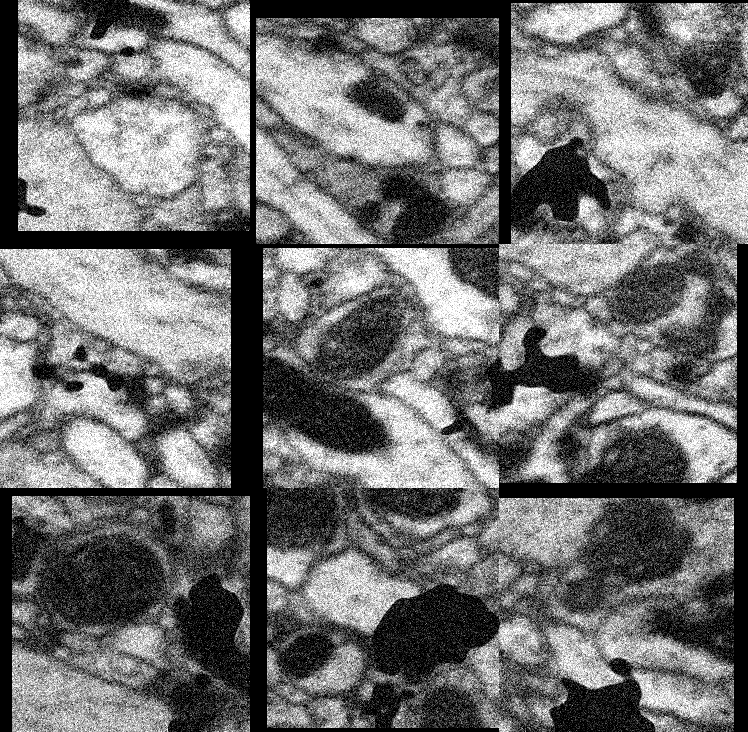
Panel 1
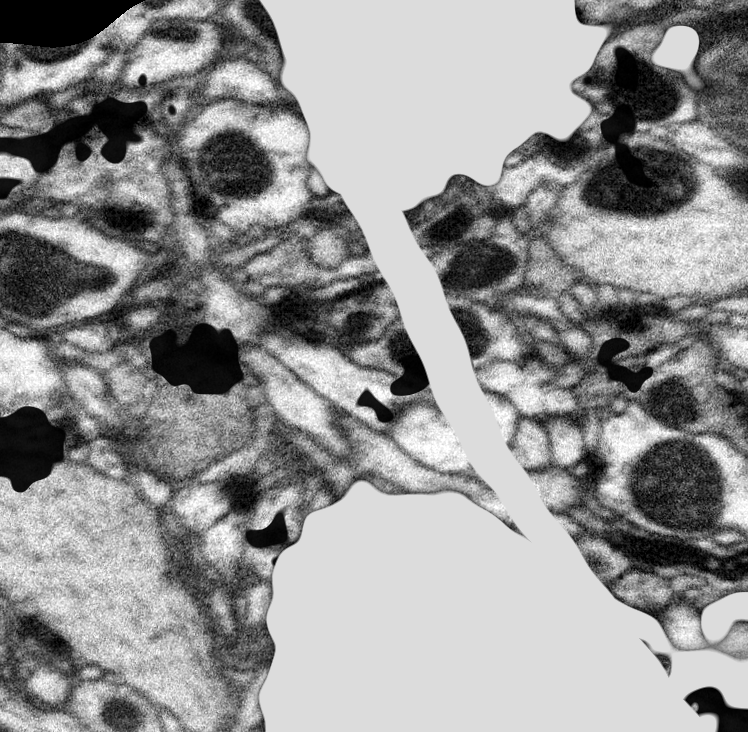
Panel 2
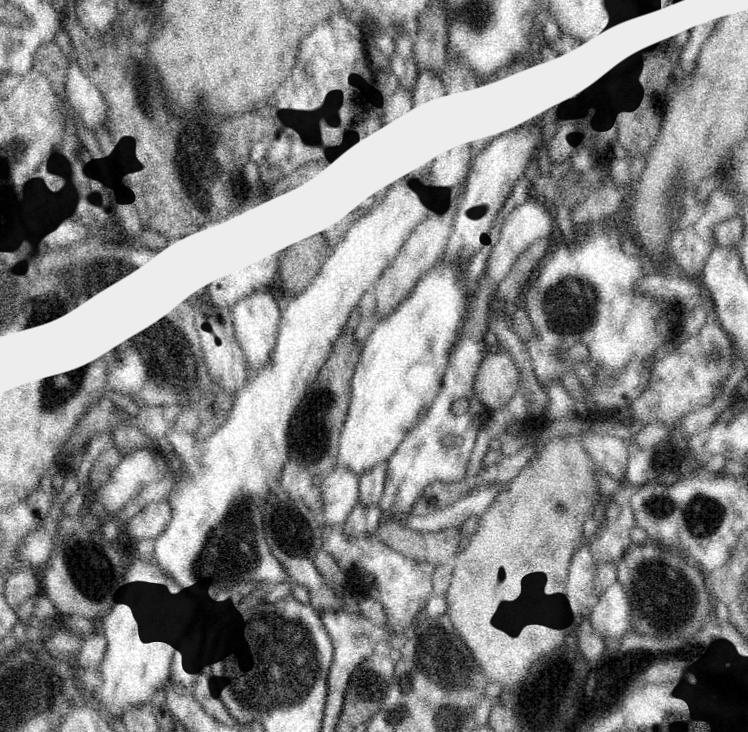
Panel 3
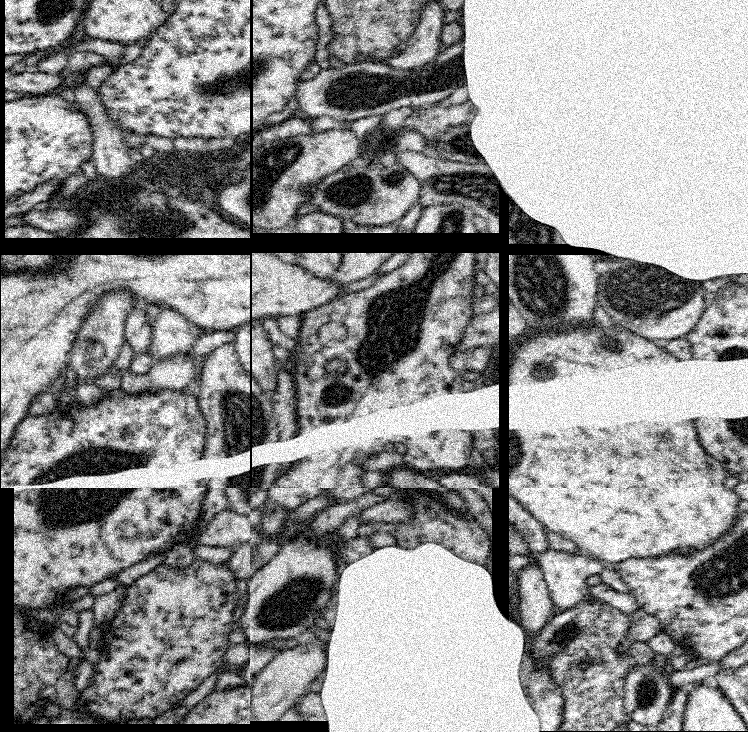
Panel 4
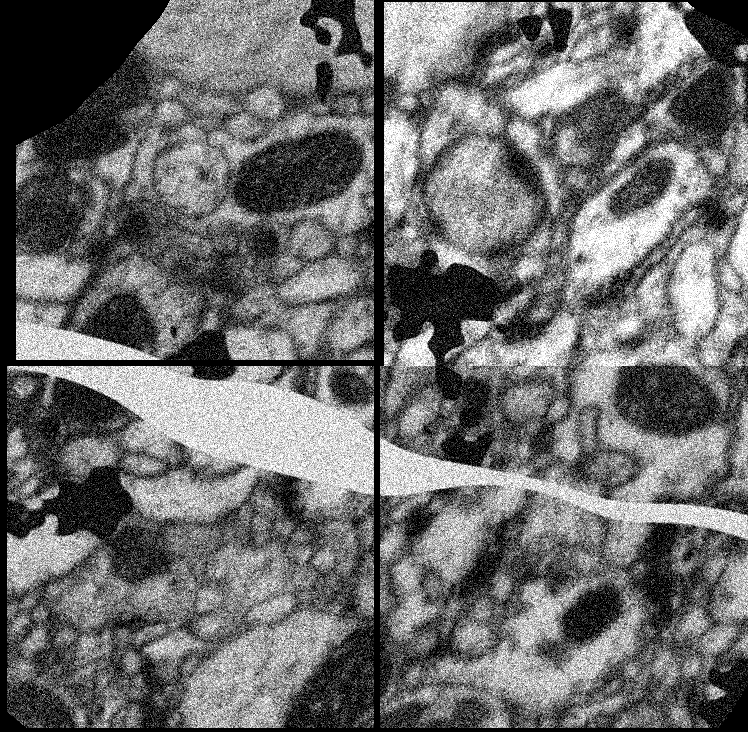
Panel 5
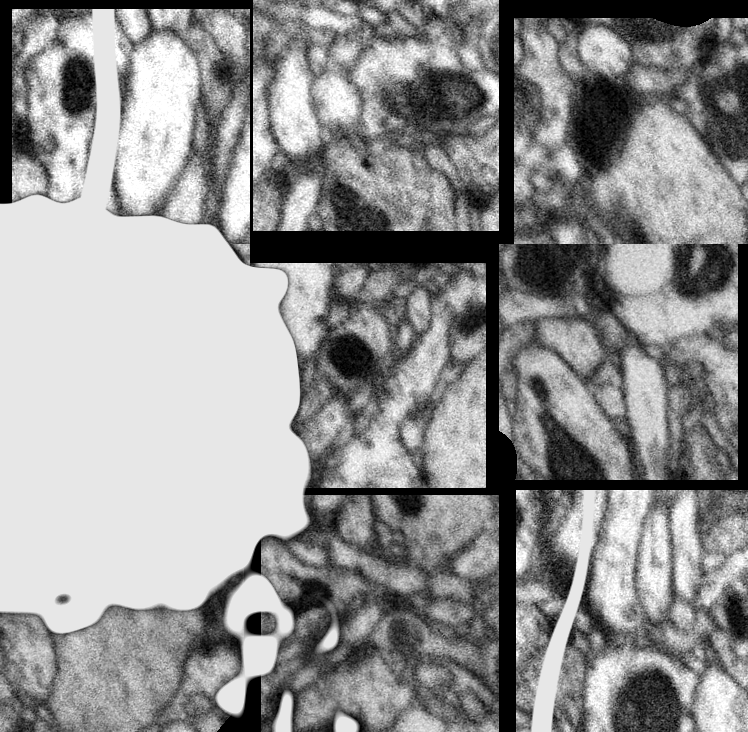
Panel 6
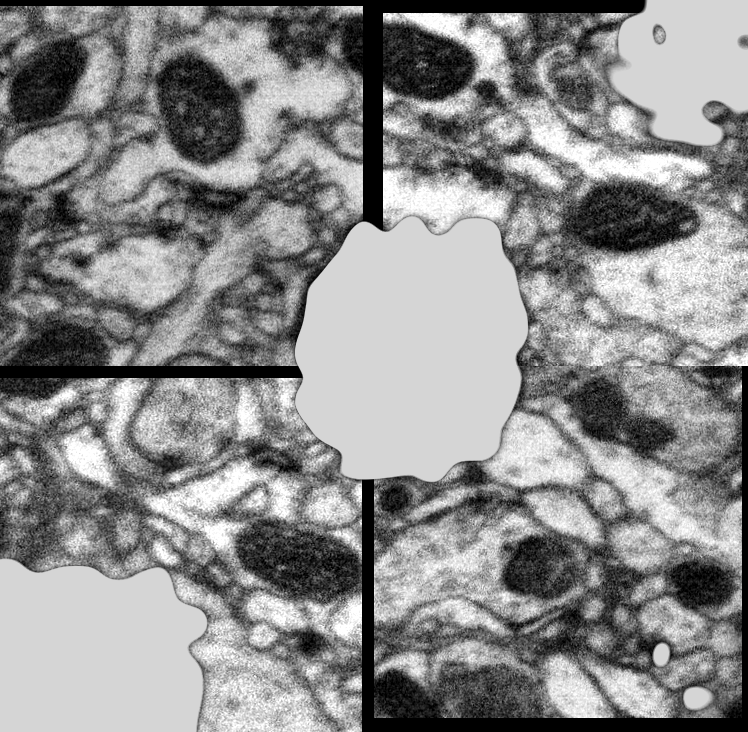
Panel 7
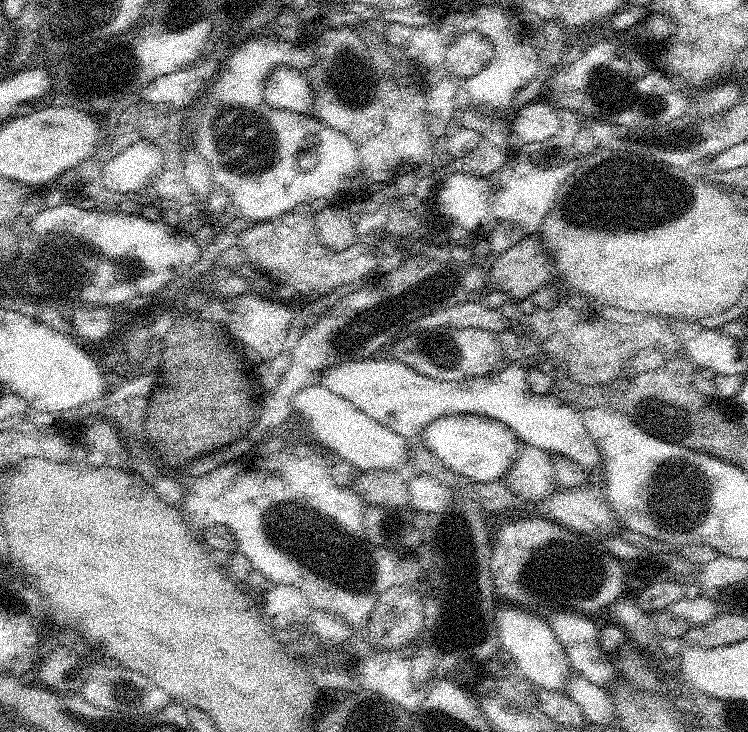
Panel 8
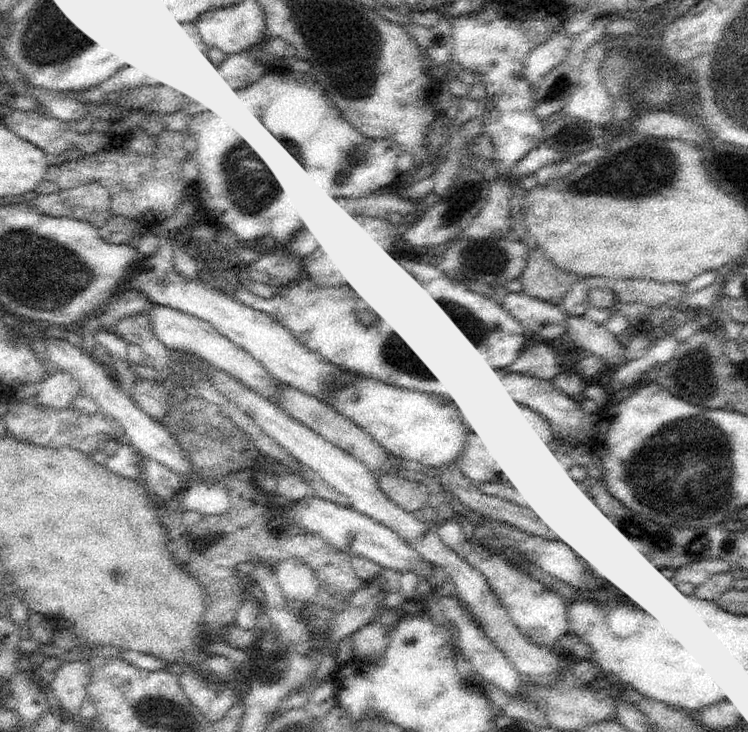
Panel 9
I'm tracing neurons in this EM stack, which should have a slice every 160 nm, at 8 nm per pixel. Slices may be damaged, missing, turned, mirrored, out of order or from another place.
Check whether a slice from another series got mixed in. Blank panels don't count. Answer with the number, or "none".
4

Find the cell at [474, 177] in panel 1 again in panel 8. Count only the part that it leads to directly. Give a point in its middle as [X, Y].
[532, 476]

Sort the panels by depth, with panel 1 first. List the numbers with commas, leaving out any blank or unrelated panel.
1, 3, 6, 9, 2, 8, 5, 7

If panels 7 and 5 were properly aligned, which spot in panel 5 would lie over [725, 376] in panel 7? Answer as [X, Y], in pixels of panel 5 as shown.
[128, 639]

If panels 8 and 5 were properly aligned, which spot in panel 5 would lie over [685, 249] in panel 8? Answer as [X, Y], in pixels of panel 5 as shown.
[261, 713]

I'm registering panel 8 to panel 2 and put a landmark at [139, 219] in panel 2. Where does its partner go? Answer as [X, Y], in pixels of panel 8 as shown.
[164, 205]

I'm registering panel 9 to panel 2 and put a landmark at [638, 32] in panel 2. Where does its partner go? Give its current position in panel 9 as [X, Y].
[643, 23]

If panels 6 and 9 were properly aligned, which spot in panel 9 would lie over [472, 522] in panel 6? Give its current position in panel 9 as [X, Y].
[532, 232]

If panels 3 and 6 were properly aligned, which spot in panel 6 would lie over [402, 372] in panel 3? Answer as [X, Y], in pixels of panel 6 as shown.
[140, 154]

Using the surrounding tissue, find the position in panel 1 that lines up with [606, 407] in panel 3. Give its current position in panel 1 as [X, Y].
[657, 148]

